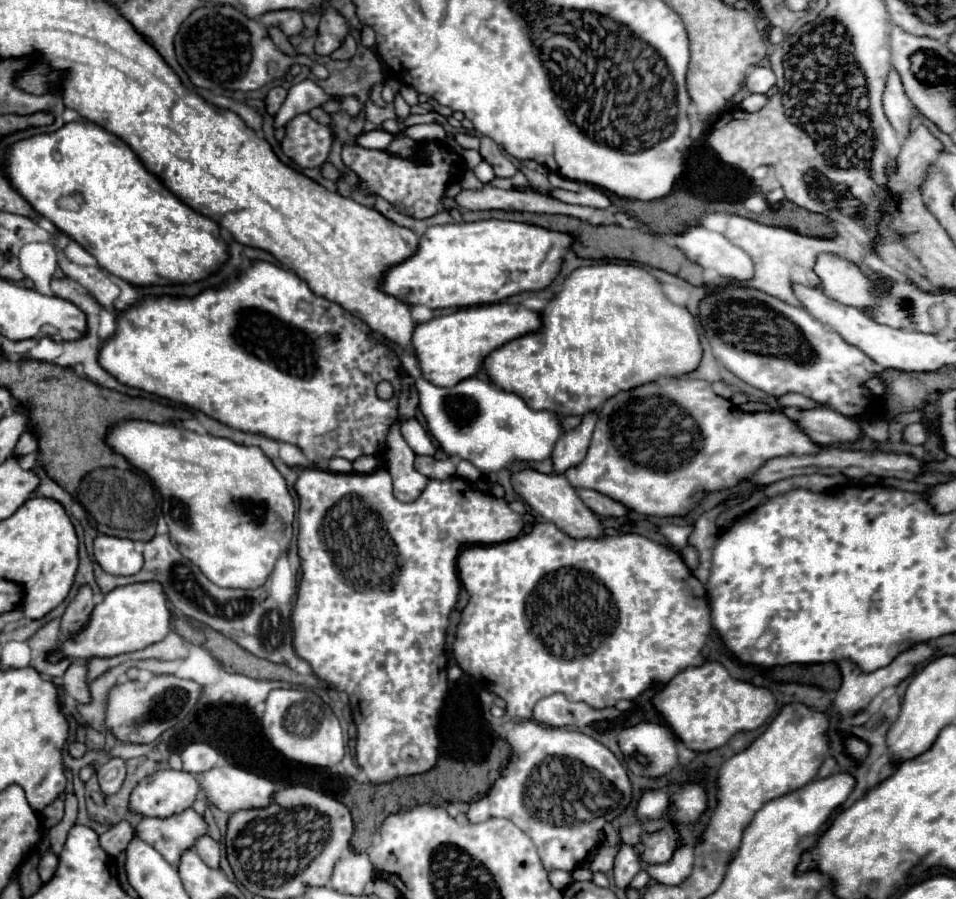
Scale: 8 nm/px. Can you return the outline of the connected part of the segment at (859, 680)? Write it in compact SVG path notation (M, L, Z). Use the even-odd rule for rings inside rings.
M929 644L911 646L911 650L903 650L903 654L897 654L897 656L895 656L895 662L891 662L891 664L887 664L885 668L879 668L879 670L875 670L875 672L871 672L871 674L859 670L859 666L855 666L853 662L841 660L841 662L839 662L839 668L841 668L841 674L843 674L843 684L841 684L841 688L839 688L839 692L837 692L837 698L835 698L835 710L837 710L841 716L845 716L847 712L861 712L861 710L865 710L865 708L869 706L869 702L871 702L883 688L887 688L887 686L897 686L901 680L905 680L905 678L913 672L913 668L915 668L919 662L923 662L923 660L927 660L927 658L931 658L931 656L933 656L933 650L931 650Z

